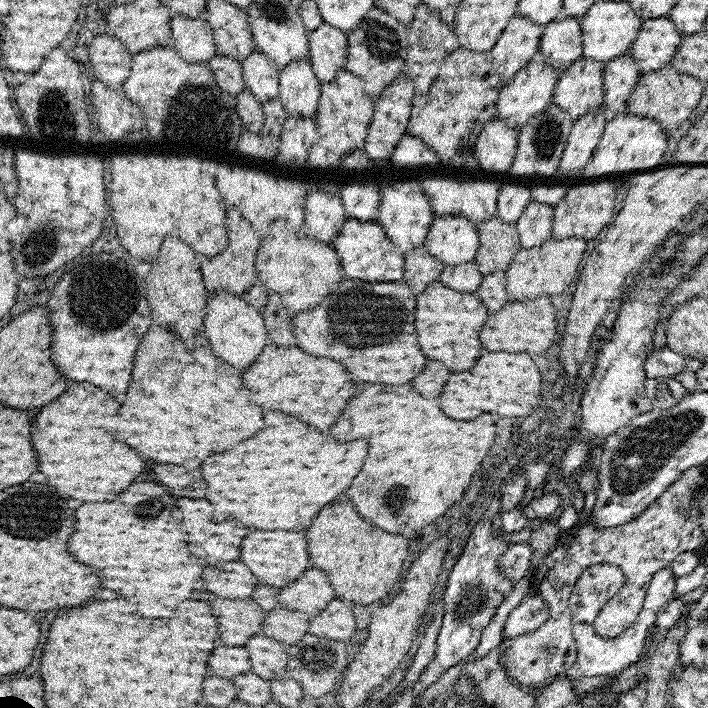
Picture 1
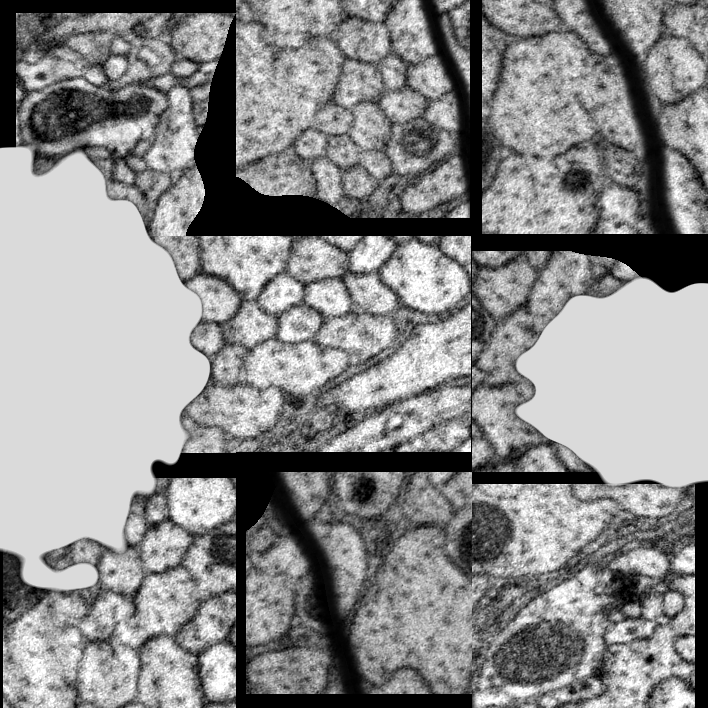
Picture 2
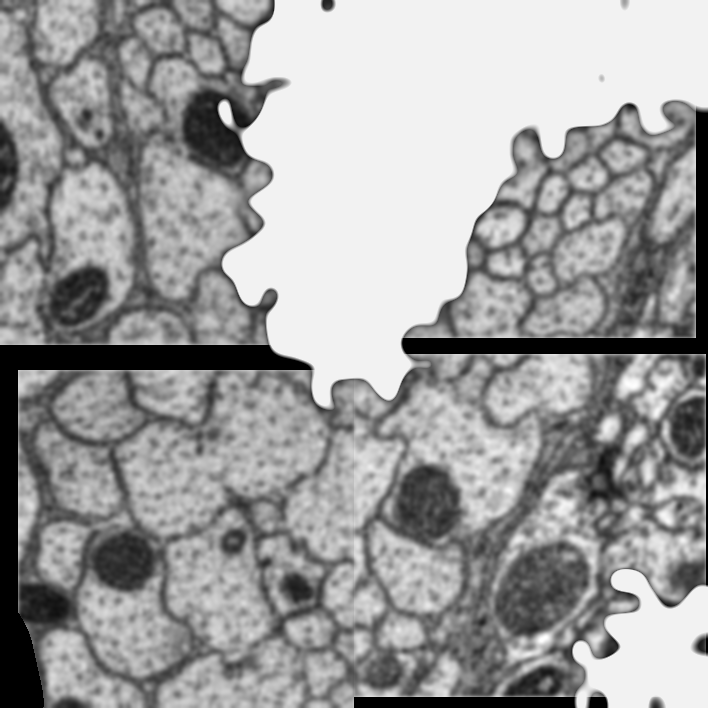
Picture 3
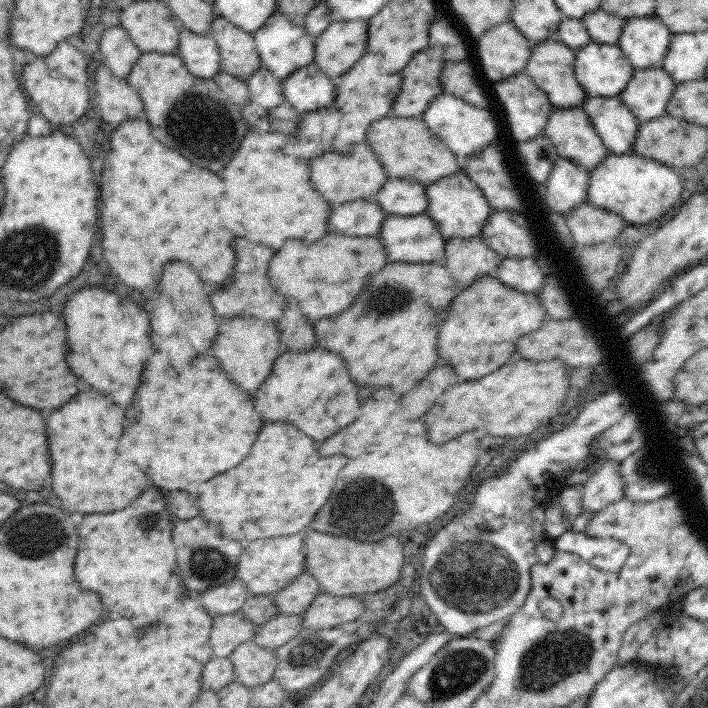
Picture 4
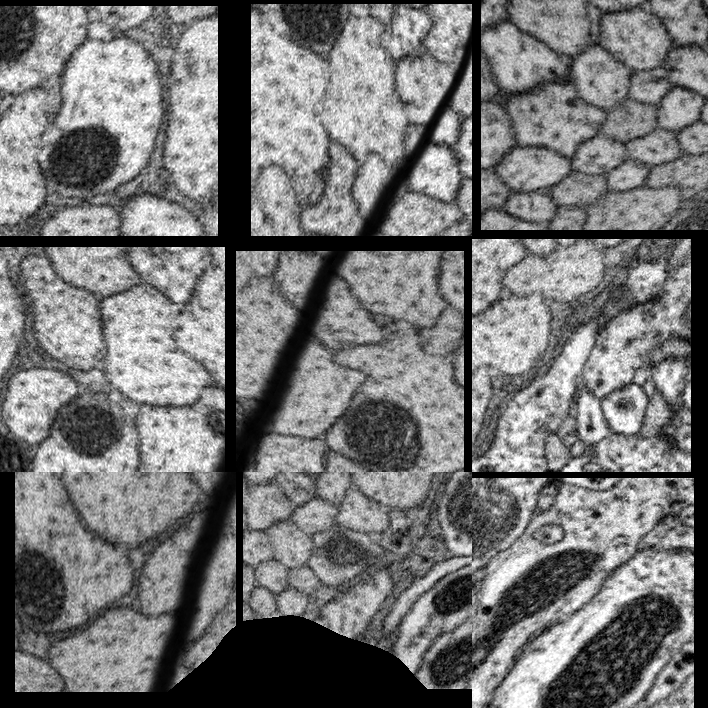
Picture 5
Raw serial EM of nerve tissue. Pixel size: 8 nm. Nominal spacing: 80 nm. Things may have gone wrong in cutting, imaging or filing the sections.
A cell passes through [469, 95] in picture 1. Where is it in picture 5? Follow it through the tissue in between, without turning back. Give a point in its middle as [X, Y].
[568, 21]

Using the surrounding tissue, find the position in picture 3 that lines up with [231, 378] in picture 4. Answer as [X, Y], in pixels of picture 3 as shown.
[301, 387]

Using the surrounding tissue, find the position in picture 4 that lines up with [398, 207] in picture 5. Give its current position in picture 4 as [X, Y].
[385, 283]

